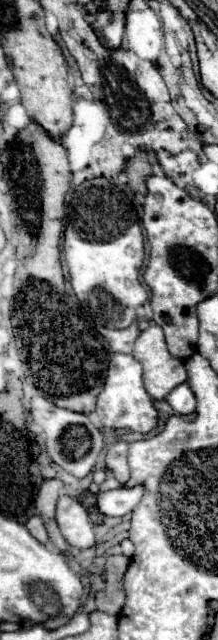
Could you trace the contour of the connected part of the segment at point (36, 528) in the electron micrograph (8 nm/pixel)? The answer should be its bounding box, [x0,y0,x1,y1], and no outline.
[27,516,49,544]

